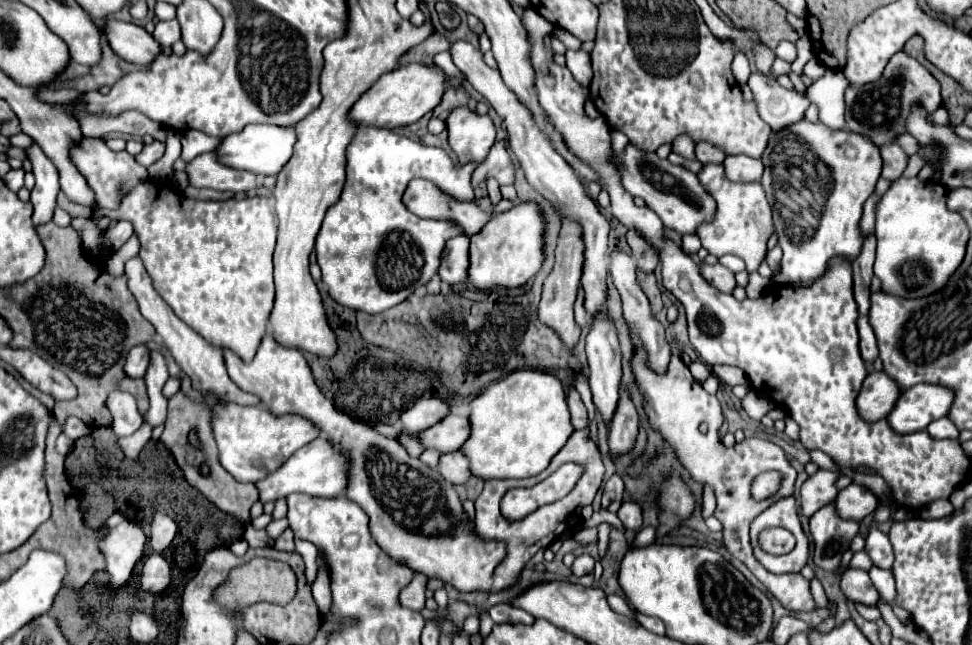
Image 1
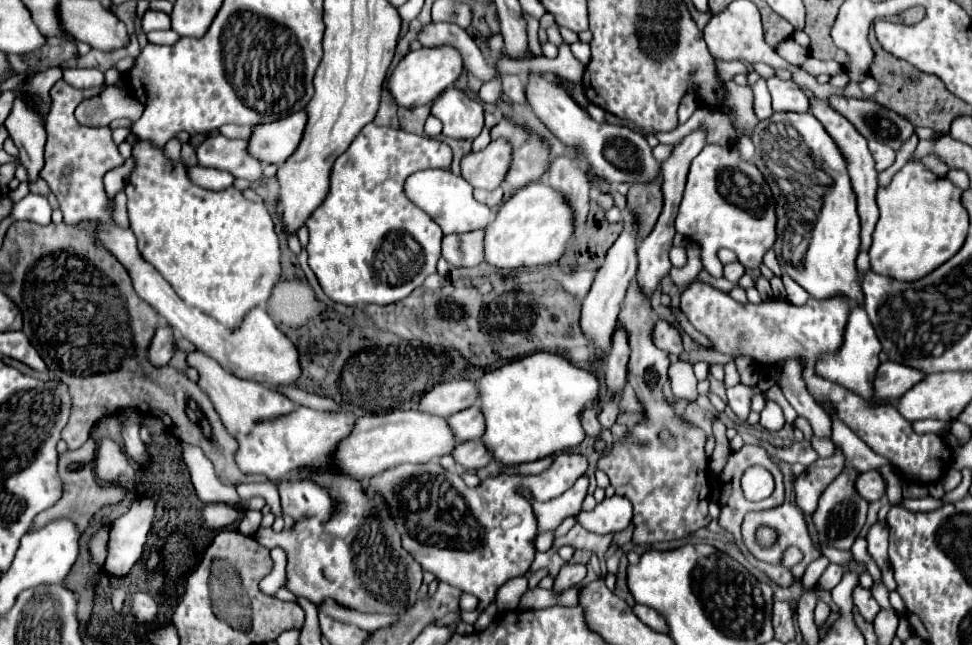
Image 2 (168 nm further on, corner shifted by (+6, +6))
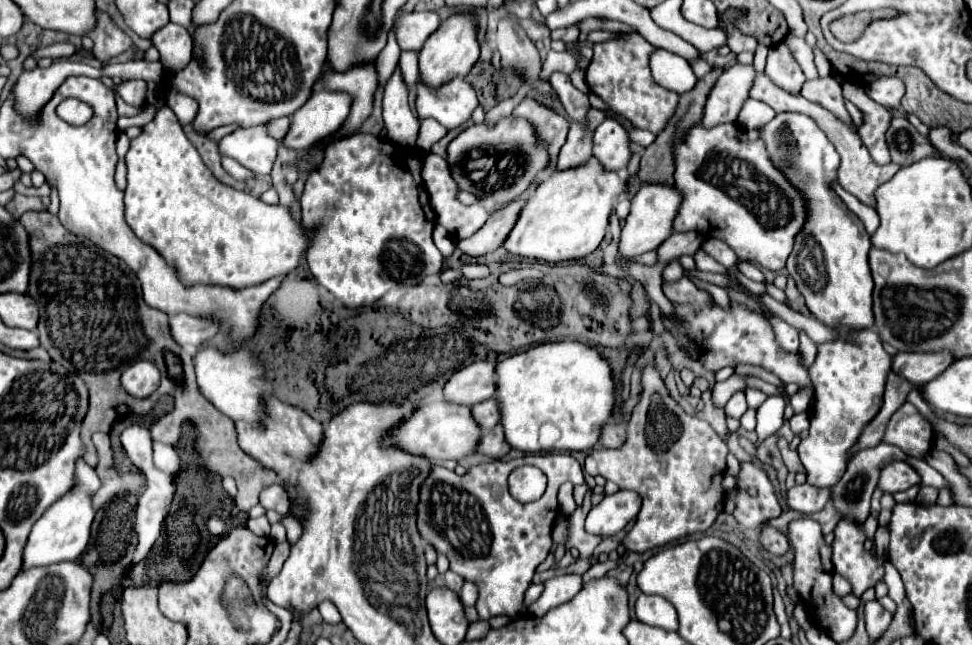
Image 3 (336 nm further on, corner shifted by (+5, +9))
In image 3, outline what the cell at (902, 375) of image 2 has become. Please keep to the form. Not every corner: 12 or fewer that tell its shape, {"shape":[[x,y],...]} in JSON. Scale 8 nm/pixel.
{"shape":[[898,352],[892,372],[914,386],[954,362],[950,352]]}

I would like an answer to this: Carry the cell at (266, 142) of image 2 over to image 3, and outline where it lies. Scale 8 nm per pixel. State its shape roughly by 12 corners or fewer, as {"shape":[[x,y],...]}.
{"shape":[[316,90],[282,144],[304,150],[346,120],[350,96]]}

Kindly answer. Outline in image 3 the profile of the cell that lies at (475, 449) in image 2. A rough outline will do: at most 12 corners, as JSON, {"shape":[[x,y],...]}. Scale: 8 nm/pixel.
{"shape":[[502,426],[482,434],[476,452],[502,458],[510,452]]}

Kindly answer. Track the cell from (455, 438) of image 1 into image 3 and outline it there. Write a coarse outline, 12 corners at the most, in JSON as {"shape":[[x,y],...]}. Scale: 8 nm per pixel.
{"shape":[[496,400],[472,406],[474,422],[482,430],[500,422]]}

